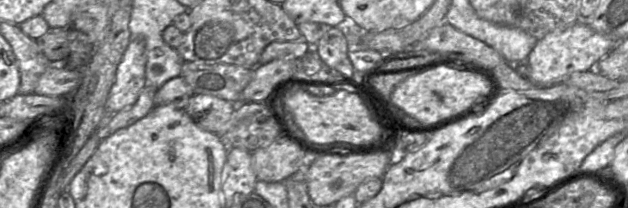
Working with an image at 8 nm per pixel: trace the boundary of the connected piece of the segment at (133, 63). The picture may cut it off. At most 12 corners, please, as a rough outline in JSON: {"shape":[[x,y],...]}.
{"shape":[[132,39],[117,67],[106,113],[132,106],[146,86],[142,39]]}

